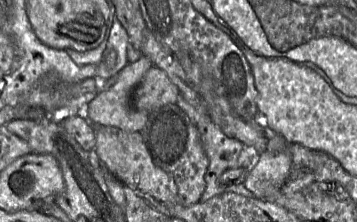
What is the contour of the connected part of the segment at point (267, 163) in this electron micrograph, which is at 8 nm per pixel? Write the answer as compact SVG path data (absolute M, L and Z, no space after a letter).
M264 152L261 154L257 165L248 174L245 188L256 198L263 199L266 196L267 185L274 185L276 188L281 189L290 175L292 167L292 160L287 152Z

